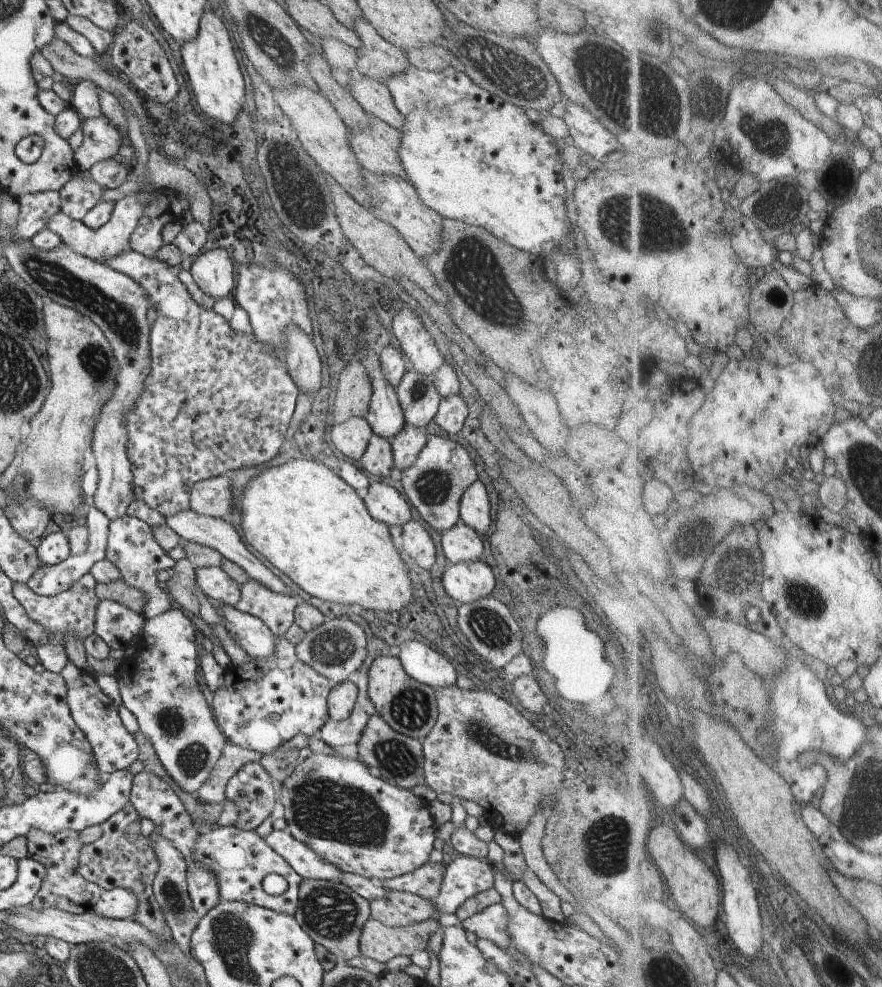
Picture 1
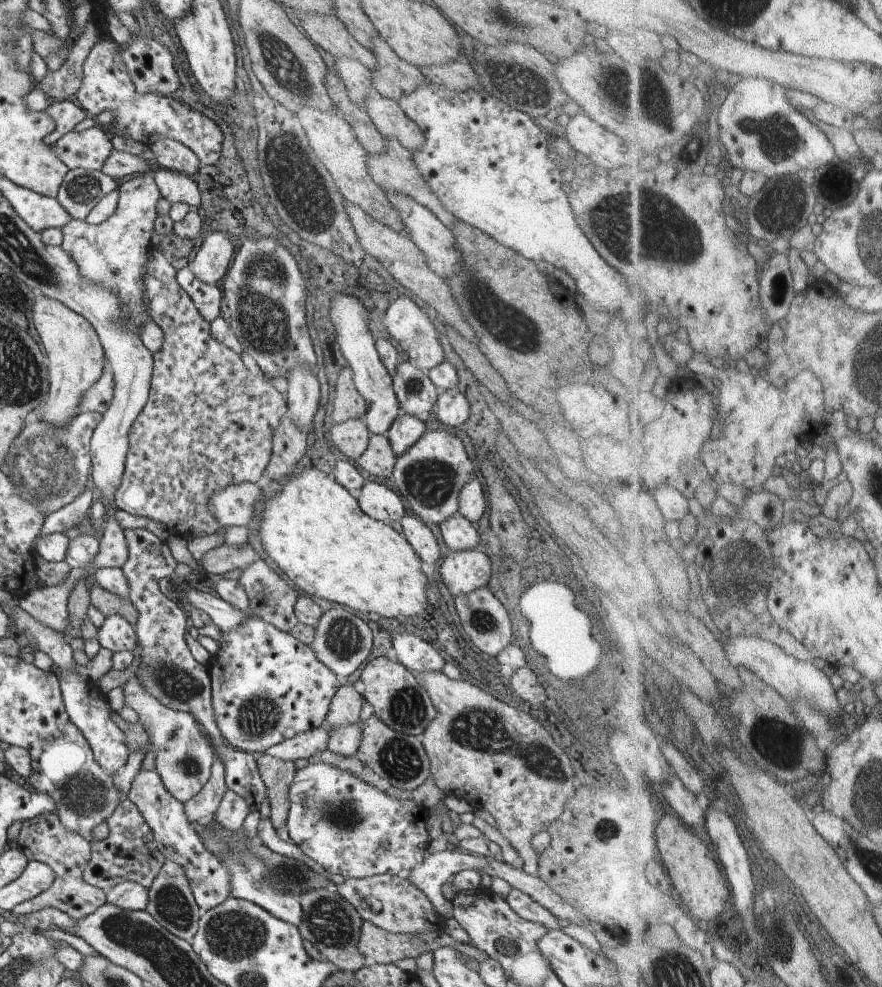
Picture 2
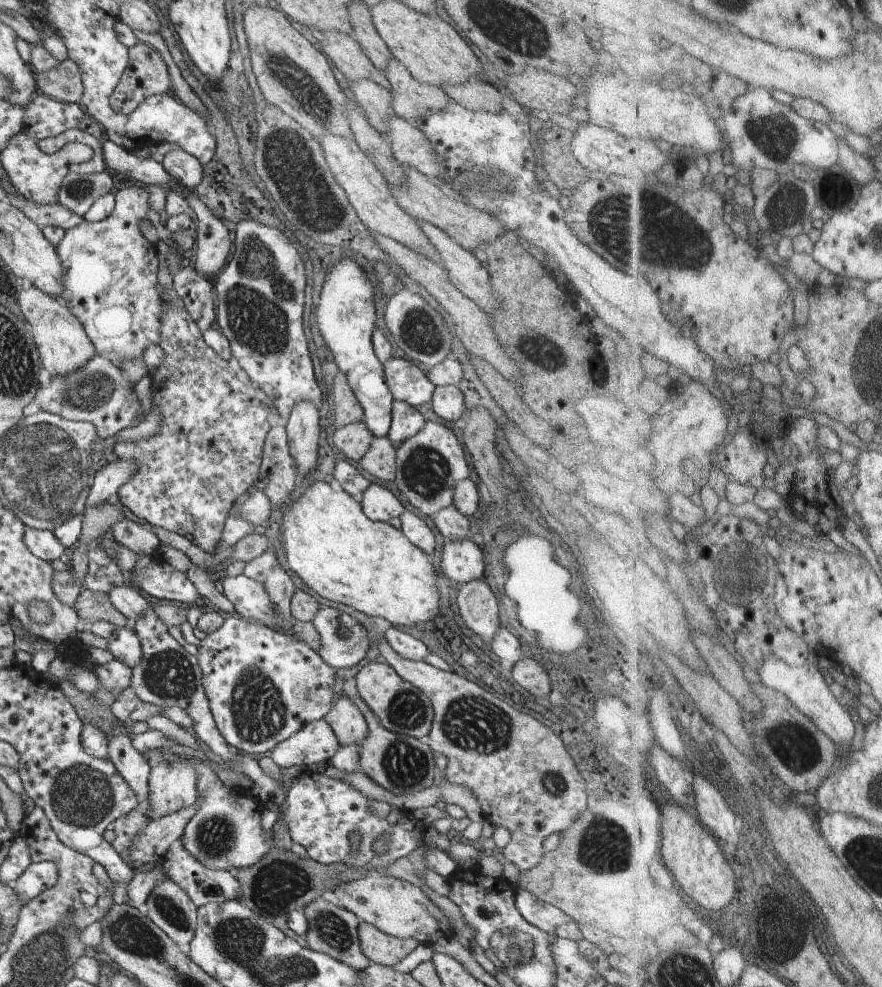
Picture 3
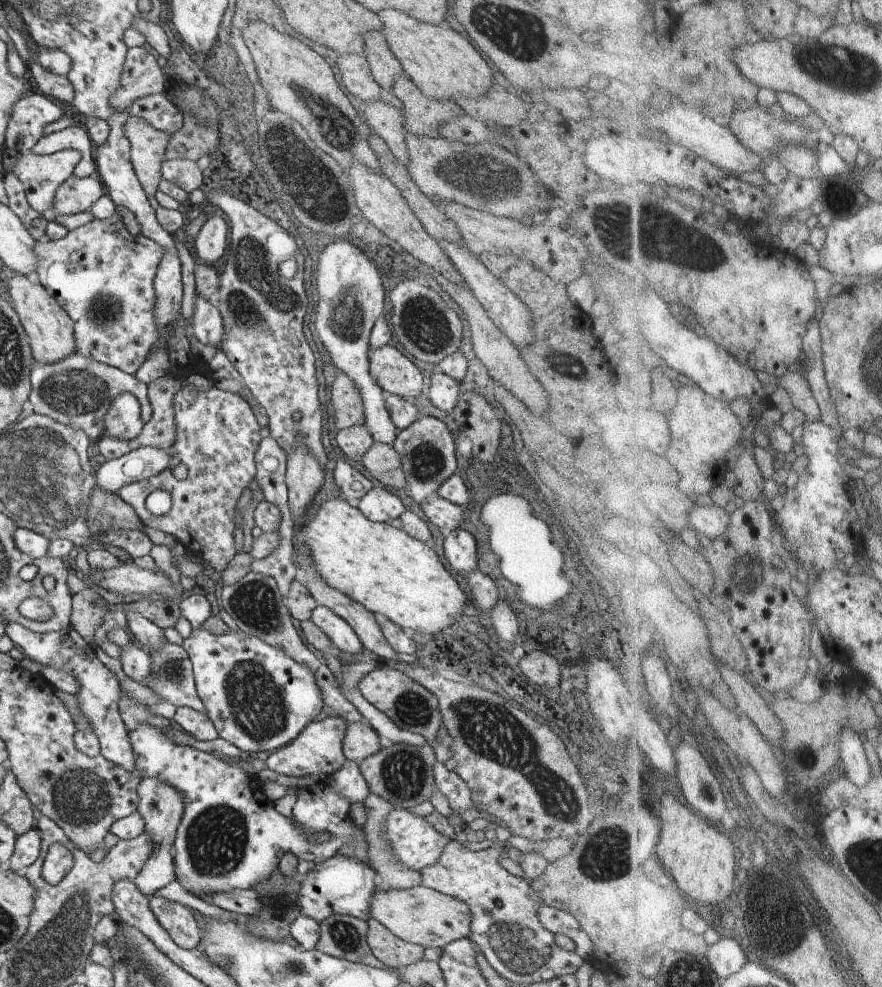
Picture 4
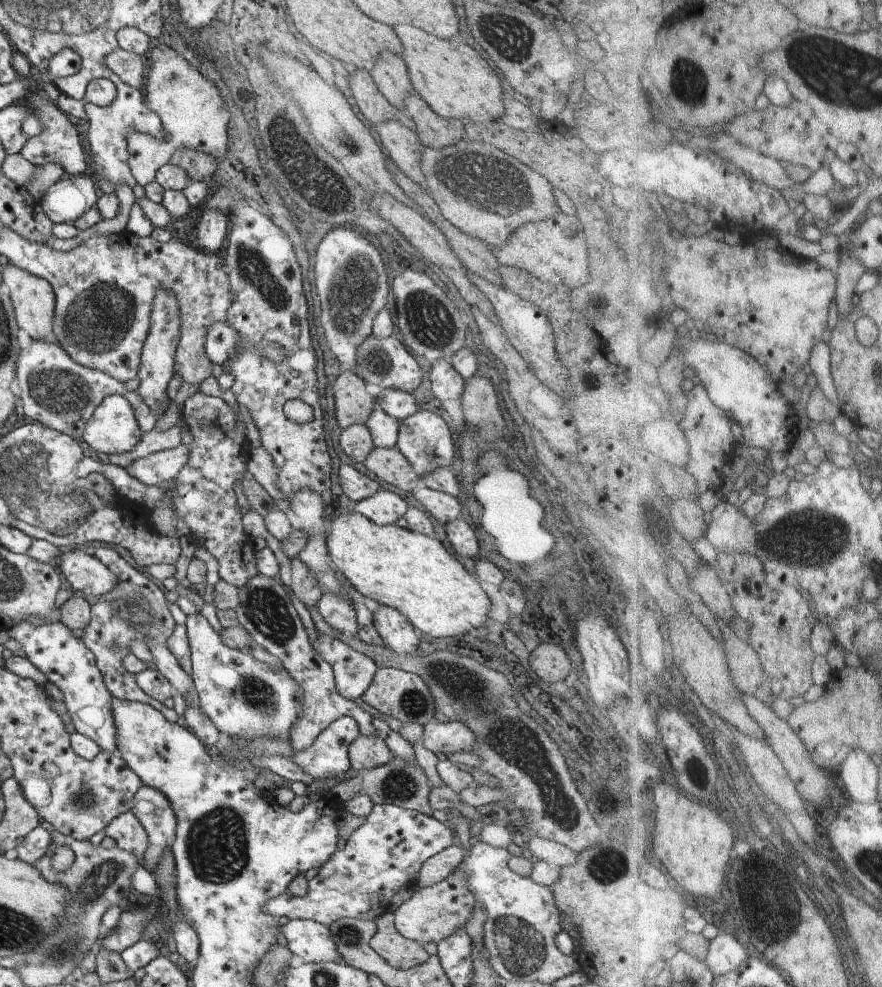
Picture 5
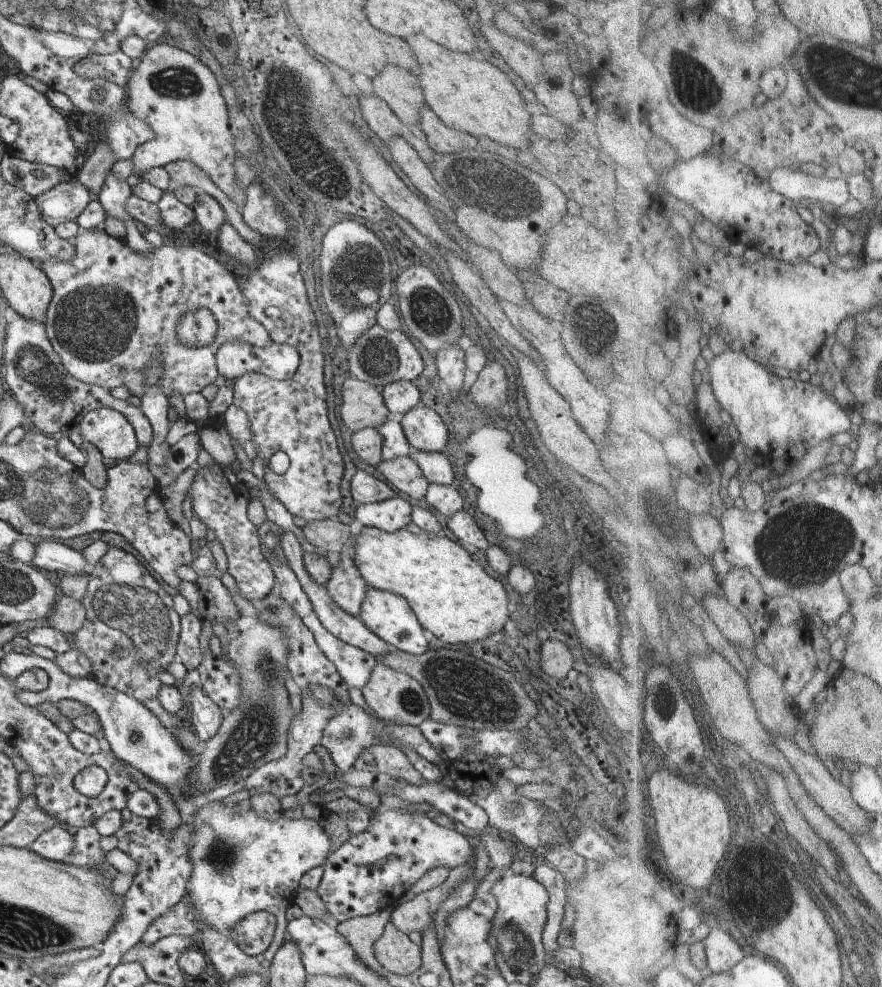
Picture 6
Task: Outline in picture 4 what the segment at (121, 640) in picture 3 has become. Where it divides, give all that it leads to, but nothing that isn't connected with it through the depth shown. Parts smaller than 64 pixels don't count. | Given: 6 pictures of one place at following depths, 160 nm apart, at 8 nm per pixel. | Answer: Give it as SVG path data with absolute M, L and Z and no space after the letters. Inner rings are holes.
M134 640L122 645L120 661L124 673L134 682L145 686L152 678L152 660L146 650L143 650Z

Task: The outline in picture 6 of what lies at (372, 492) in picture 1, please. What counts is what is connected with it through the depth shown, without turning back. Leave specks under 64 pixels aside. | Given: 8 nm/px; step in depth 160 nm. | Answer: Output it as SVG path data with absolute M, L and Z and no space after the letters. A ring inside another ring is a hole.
M393 497L375 504L360 505L354 514L357 525L392 533L411 522L412 510L406 500Z

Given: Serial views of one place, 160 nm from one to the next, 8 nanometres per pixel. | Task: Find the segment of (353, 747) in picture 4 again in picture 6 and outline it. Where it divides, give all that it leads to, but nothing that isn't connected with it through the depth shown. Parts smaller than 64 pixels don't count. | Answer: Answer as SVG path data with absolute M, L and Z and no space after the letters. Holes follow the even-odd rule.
M384 743L374 744L363 751L353 767L359 771L384 773L395 779L404 779L413 785L426 783L426 780L422 780L420 772L412 766L407 754L400 746L392 747Z

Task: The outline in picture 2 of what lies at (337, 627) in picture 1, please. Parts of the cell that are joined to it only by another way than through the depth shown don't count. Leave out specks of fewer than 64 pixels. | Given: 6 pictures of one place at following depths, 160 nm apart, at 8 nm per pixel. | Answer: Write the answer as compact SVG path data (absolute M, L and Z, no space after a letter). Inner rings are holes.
M332 608L323 613L315 628L314 641L310 646L324 666L327 666L338 676L350 676L362 662L368 660L372 652L371 624L360 619L356 614L348 612L346 608Z

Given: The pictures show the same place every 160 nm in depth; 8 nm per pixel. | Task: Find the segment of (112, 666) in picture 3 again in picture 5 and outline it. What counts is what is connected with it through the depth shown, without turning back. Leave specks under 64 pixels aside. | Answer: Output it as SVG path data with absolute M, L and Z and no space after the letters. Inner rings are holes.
M25 620L10 628L8 636L18 641L20 652L46 676L49 683L54 684L62 692L63 702L66 703L76 731L94 740L101 751L119 755L112 713L113 696L104 683L94 654L81 638L76 638L72 630L61 623L34 626Z

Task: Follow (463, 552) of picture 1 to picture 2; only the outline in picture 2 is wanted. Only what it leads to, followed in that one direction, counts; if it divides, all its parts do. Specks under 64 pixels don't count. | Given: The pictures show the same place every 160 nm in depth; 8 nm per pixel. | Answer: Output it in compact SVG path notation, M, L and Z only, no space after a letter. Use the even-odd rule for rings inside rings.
M458 511L438 525L442 540L450 550L459 551L478 547L477 526L464 518Z

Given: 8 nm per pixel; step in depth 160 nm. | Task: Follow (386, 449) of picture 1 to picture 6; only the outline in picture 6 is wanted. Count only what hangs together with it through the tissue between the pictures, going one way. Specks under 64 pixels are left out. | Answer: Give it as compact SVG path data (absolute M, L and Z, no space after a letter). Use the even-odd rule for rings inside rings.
M409 455L381 461L375 468L398 492L416 500L426 495L428 480Z

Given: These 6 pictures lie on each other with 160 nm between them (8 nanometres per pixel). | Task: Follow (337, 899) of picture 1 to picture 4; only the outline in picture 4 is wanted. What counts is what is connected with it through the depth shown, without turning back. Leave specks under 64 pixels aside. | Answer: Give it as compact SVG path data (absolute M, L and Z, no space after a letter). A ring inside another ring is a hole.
M332 913L319 923L319 928L320 940L316 942L315 947L319 952L368 967L385 968L370 952L366 942L366 920Z

